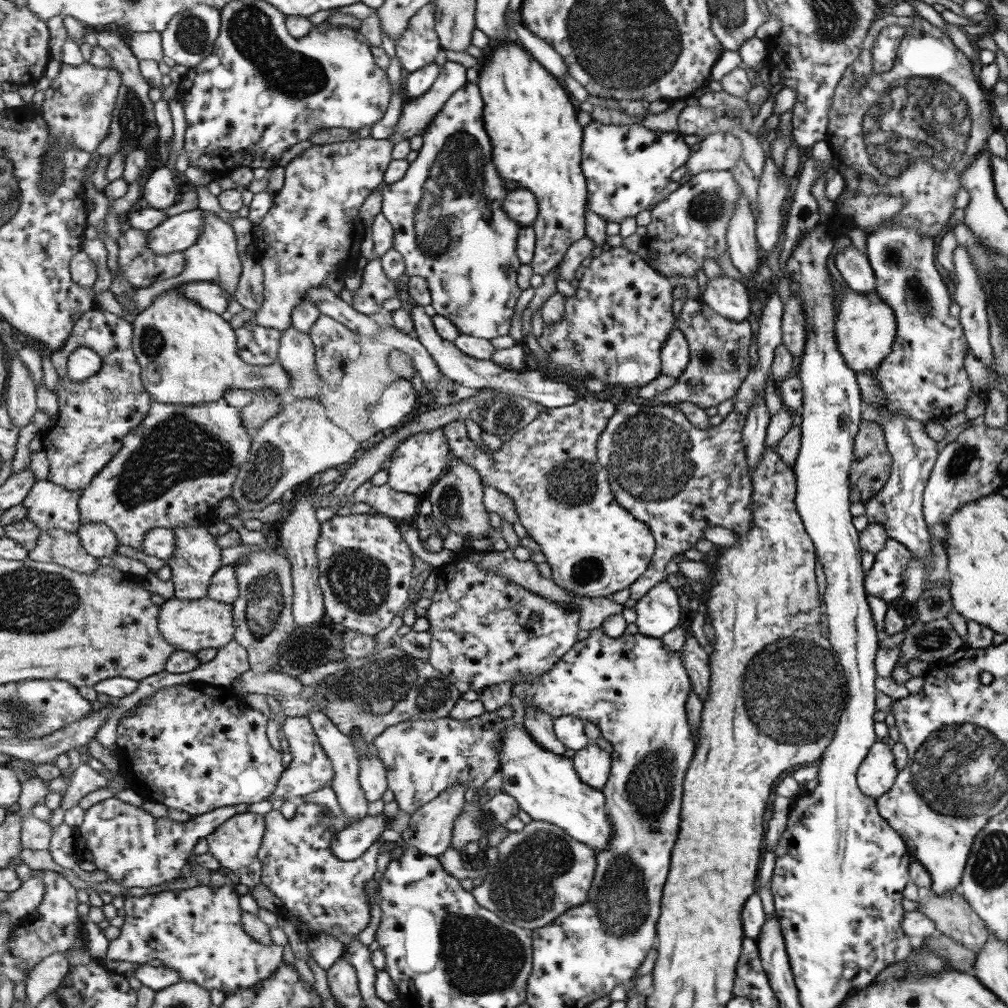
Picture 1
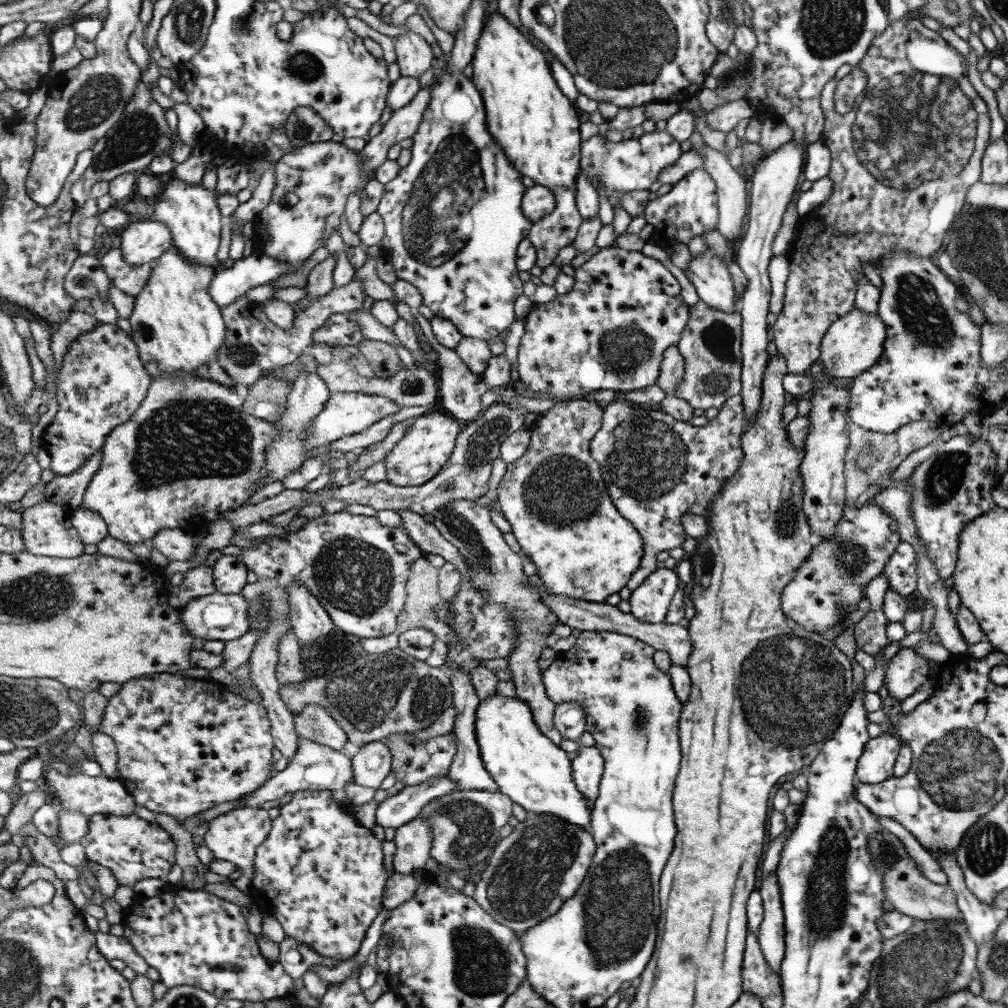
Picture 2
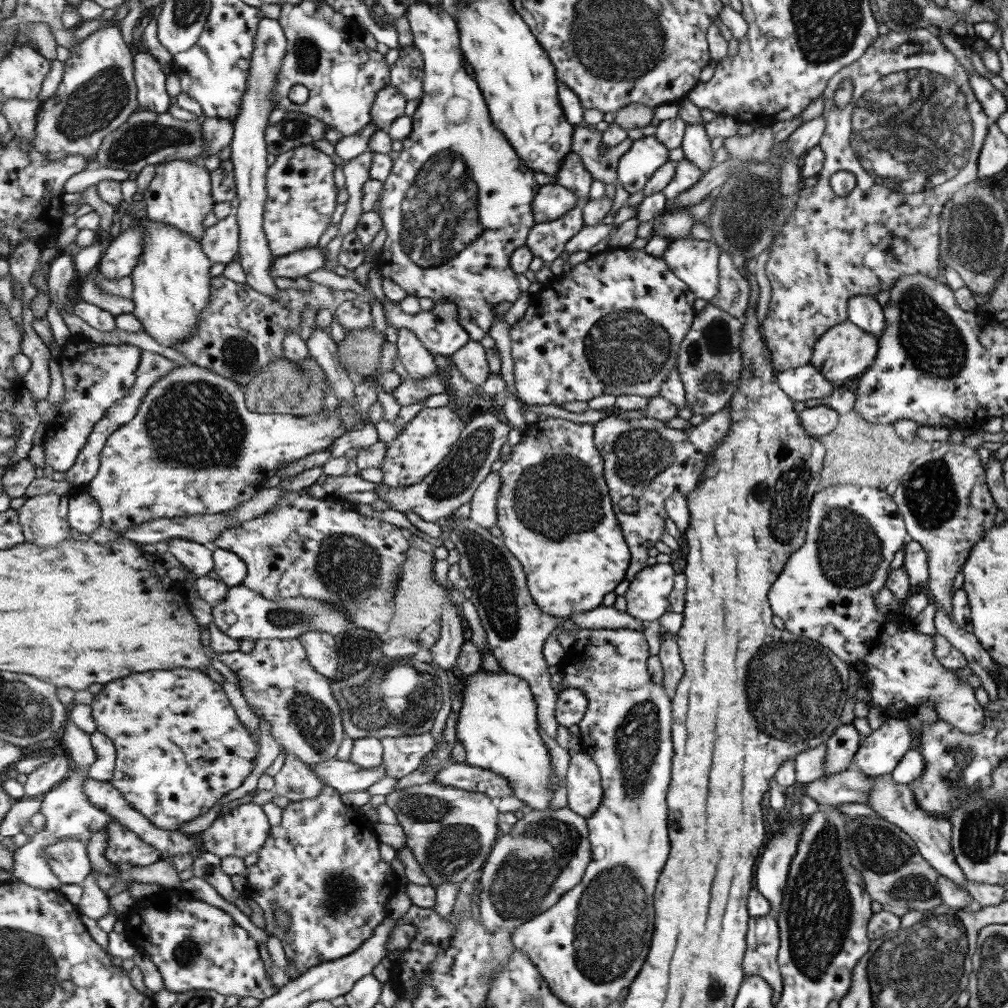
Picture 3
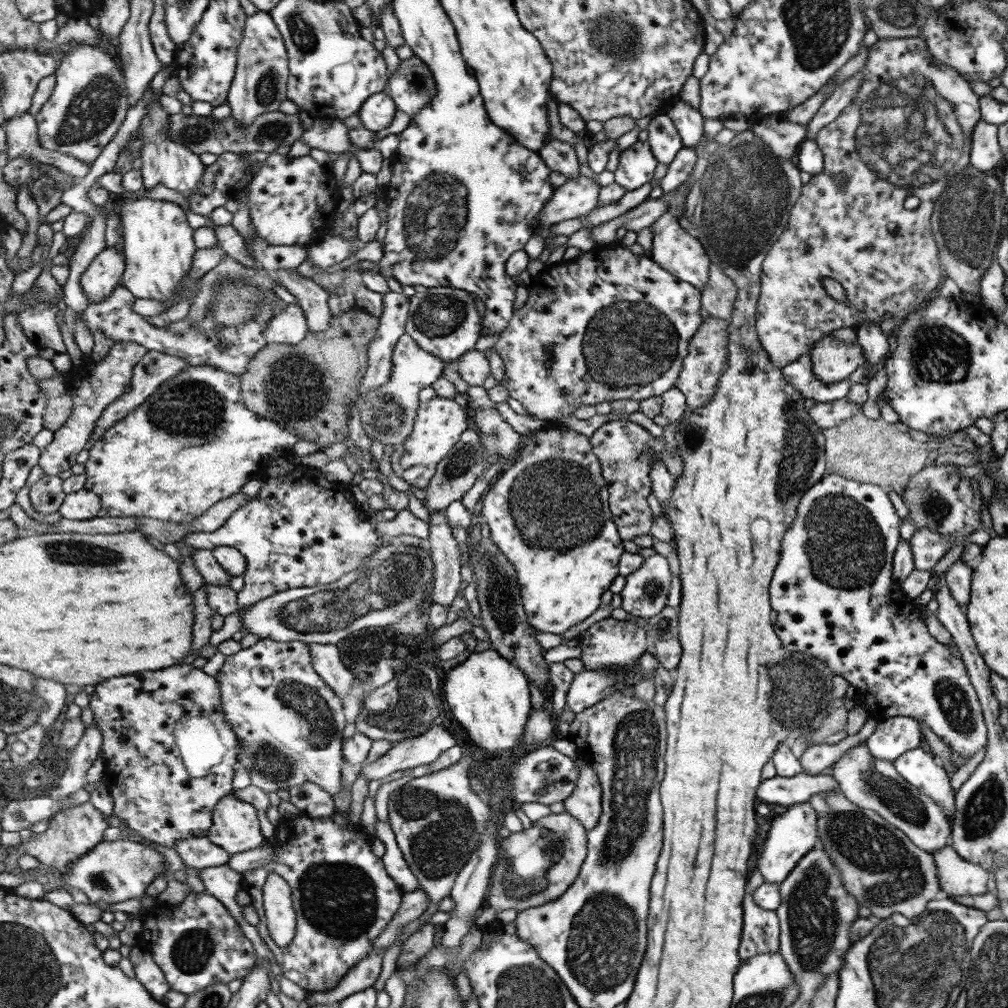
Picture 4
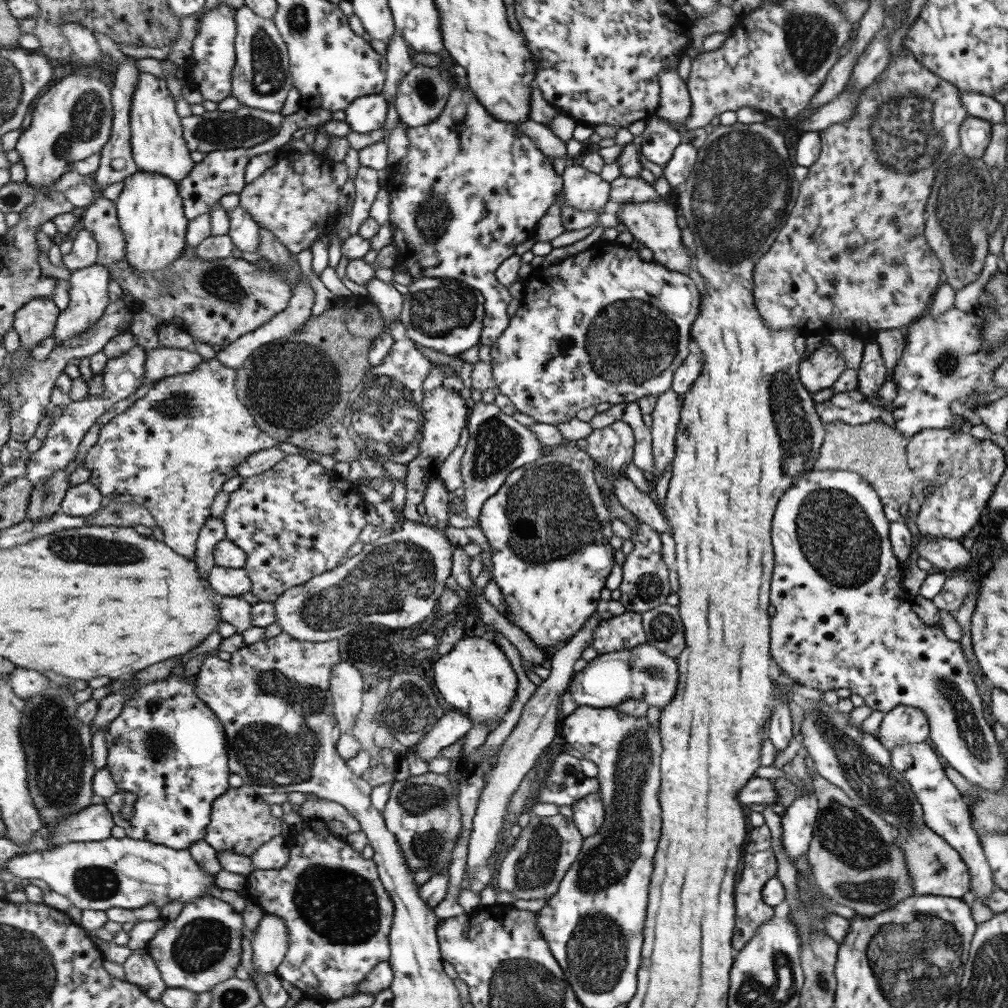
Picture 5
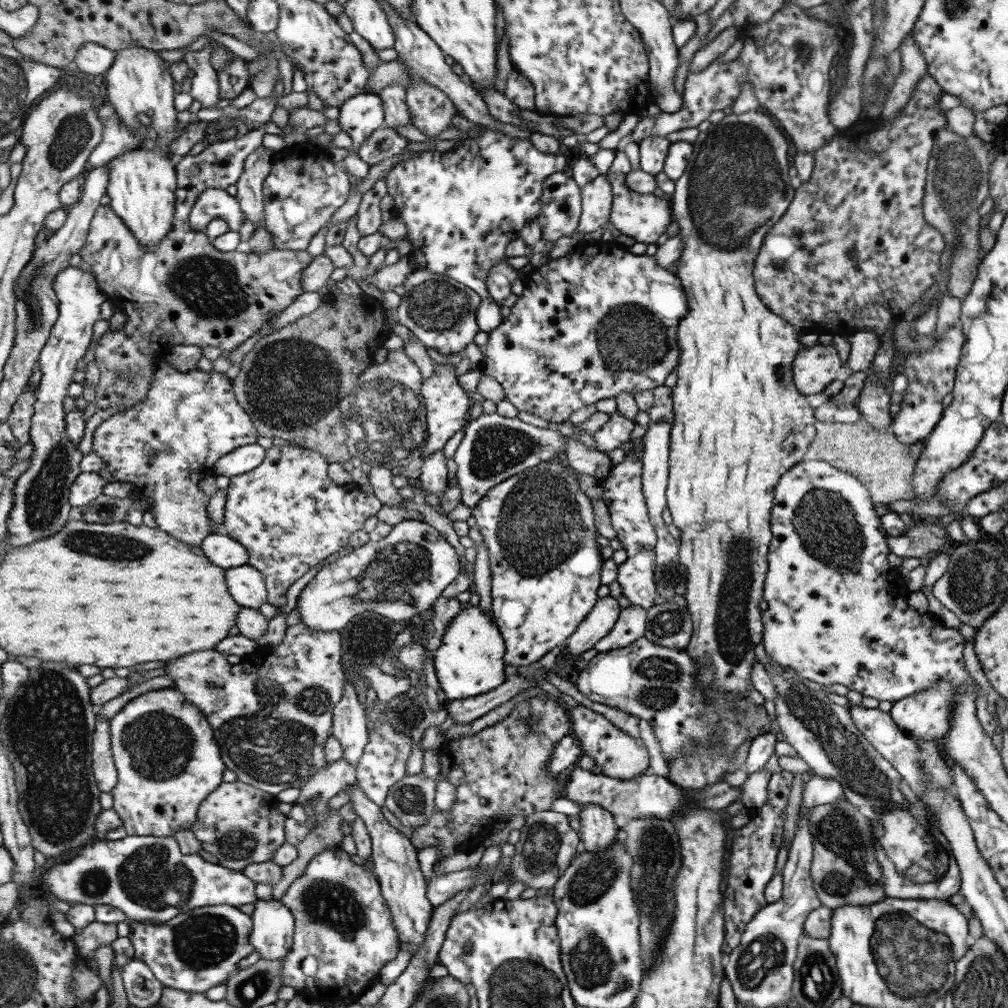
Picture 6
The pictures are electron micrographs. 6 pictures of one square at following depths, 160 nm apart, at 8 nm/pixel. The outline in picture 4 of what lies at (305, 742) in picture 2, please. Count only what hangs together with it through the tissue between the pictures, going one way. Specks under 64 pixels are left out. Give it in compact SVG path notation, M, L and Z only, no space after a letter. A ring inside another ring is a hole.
M437 725L421 736L398 742L376 762L357 768L368 781L388 780L397 770L409 770L435 762L445 750L457 746L457 736L449 728Z

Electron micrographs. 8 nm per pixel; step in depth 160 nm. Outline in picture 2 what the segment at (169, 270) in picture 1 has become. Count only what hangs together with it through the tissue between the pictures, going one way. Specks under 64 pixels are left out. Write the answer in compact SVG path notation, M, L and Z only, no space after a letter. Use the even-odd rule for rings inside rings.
M114 242L110 250L101 255L102 265L115 287L127 294L138 295L147 286L156 261L141 266L129 264L124 258L122 245Z

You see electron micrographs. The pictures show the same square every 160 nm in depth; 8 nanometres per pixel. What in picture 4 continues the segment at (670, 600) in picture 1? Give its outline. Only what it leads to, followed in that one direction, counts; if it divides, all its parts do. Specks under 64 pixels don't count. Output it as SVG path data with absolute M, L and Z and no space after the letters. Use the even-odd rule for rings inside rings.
M659 554L643 558L641 566L626 577L621 607L634 617L649 619L665 608L669 590L669 568L667 560Z

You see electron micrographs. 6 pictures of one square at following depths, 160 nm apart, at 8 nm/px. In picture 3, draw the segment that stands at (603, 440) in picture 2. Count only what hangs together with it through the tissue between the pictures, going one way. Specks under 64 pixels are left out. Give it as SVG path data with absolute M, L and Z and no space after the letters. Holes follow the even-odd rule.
M728 404L721 410L706 416L702 423L684 429L669 428L664 425L664 421L645 416L629 421L611 415L595 424L596 445L604 458L605 481L608 483L617 519L624 528L629 547L632 548L632 564L628 568L627 581L635 580L636 574L646 566L647 549L653 547L656 542L661 542L661 537L665 534L664 520L667 517L665 502L673 494L687 496L700 488L706 460L718 442L726 437L724 434L728 431L729 425L731 422Z

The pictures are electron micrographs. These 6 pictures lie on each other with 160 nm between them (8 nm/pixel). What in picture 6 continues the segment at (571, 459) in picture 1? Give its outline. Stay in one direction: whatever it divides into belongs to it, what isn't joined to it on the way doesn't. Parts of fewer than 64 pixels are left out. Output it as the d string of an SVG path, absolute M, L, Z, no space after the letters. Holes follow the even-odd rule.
M560 457L549 461L542 462L537 466L528 468L519 474L509 478L503 483L499 483L489 494L477 504L477 508L472 510L472 516L476 519L477 528L484 538L484 545L488 549L488 557L491 568L491 596L492 596L492 615L496 626L504 635L504 641L507 646L507 653L504 656L505 662L509 666L515 666L519 671L528 664L535 664L539 662L545 653L549 654L555 646L563 645L568 638L576 633L580 625L592 613L593 607L600 601L599 590L601 588L601 566L603 566L603 556L601 556L601 546L597 542L599 532L595 528L595 512L593 512L593 504L589 496L585 496L579 490L579 482L571 472L569 472L566 459Z

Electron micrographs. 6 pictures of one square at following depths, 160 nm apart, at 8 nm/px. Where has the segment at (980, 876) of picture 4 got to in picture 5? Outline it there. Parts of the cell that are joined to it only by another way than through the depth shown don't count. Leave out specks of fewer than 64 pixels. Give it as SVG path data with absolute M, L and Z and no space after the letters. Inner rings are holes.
M924 823L913 825L909 832L905 864L910 884L915 895L934 894L949 898L961 899L970 890L970 874L966 864L960 859L959 853L953 850L940 836L929 830Z

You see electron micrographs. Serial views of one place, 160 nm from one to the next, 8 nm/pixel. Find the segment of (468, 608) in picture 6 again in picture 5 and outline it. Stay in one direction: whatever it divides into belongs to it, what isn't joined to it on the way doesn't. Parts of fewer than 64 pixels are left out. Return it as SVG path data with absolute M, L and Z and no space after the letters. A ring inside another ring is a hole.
M465 635L449 654L433 659L434 684L442 698L455 709L474 718L474 724L491 723L494 728L505 718L518 695L519 676L505 652L487 635Z

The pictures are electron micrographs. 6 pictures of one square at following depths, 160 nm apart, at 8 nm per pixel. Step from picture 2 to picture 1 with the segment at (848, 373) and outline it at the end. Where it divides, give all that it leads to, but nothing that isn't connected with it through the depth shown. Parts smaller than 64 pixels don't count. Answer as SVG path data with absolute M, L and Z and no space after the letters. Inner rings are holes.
M842 284L842 299L834 322L834 339L845 366L857 373L875 369L889 354L895 338L896 324L893 311L877 295L853 292Z

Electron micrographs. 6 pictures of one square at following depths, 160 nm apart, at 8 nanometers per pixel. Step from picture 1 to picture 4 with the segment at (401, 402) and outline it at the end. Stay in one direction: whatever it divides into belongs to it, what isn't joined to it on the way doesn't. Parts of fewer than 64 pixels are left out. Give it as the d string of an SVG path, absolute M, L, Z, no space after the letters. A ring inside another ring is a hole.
M389 291L383 295L380 327L368 348L368 371L361 386L362 394L387 384L393 370L393 355L399 339L406 333L410 301L404 293ZM187 365L184 371L167 380L157 392L147 399L147 402L140 404L130 412L125 418L122 418L113 426L103 433L101 440L98 440L89 450L88 460L85 462L86 475L88 477L85 489L95 492L101 498L102 506L107 511L107 517L135 517L135 518L155 518L161 521L170 521L191 525L199 519L213 504L231 498L235 494L241 493L241 488L251 482L251 480L264 480L265 468L269 466L271 460L279 463L287 463L291 456L291 448L302 440L296 430L289 430L287 426L281 426L279 422L265 418L251 410L244 402L242 382L239 375L229 373L211 365Z

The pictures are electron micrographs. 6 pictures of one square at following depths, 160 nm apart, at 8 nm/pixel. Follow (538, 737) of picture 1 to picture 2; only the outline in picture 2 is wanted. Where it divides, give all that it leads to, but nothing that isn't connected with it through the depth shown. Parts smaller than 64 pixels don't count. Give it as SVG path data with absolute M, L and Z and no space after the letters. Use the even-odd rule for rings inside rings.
M459 500L435 511L433 517L434 526L441 534L455 545L461 555L467 559L470 566L470 578L478 590L488 590L490 600L499 602L500 606L514 608L517 612L517 631L520 637L520 645L508 658L508 668L513 678L516 694L526 700L533 709L536 725L545 733L547 738L554 743L561 744L564 736L556 727L554 716L556 702L548 697L546 684L544 683L544 670L540 667L540 658L543 651L552 640L555 626L560 623L557 616L551 612L542 599L537 587L532 585L530 576L523 570L523 558L511 550L511 546L505 542L503 531L499 530L495 522L491 520L491 511L487 505L477 505L476 500Z

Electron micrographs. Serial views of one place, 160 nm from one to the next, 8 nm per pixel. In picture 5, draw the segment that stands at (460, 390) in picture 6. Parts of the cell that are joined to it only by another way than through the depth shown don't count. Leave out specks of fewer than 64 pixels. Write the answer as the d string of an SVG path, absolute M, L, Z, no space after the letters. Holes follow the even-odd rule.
M444 384L425 392L421 410L423 412L423 429L417 442L419 453L406 464L407 475L405 476L405 483L407 494L401 517L411 520L411 522L425 524L427 519L419 514L417 506L424 501L429 483L431 483L433 478L438 477L441 465L458 445L462 432L467 428L467 420L469 420L470 414L469 408L467 408L467 400L461 396L459 391L445 388Z

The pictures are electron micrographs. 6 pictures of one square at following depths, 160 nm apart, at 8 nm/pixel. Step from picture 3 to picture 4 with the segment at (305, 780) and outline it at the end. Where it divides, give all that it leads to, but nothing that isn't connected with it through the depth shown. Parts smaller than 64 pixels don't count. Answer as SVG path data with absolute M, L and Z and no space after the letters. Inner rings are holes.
M308 782L304 785L287 788L290 802L301 812L312 814L315 818L333 816L337 804L333 795L329 794L320 784Z

